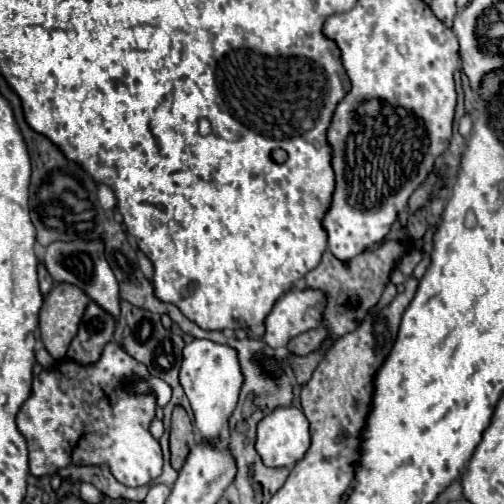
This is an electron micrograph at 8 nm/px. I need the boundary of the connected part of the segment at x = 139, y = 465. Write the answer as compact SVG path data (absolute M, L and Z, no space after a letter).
M114 340L102 350L102 356L92 364L78 364L74 360L60 360L54 368L42 370L34 376L32 394L22 404L16 424L28 442L30 474L40 478L54 474L66 466L108 466L114 478L126 486L146 486L156 480L162 472L162 448L160 442L150 434L150 422L156 418L156 396L138 394L132 388L134 378L144 380L150 372L142 362L136 362L126 354Z

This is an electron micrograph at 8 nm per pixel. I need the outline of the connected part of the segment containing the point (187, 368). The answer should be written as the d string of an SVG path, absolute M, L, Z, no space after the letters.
M192 340L184 348L182 368L180 368L180 386L184 388L196 418L196 428L204 434L206 440L216 440L224 432L230 414L236 408L240 388L244 384L244 374L238 362L238 354L228 344L216 344L212 340Z

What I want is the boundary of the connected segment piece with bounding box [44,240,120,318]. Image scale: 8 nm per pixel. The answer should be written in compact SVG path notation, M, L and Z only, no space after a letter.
M74 240L74 242L54 242L46 248L44 252L44 264L50 272L50 276L56 282L70 282L84 290L88 298L92 298L102 310L108 310L114 318L120 314L120 298L118 298L118 282L104 258L104 244L100 240L94 242L84 242L84 240Z

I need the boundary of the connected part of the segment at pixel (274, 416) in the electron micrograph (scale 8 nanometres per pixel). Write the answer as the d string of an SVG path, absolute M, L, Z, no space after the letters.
M294 406L276 408L258 424L256 450L266 466L294 466L300 458L304 458L308 446L310 446L310 422L300 408Z

